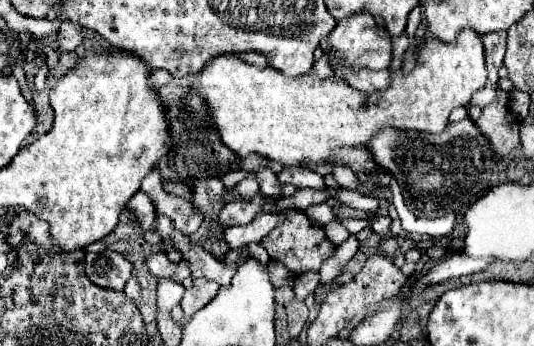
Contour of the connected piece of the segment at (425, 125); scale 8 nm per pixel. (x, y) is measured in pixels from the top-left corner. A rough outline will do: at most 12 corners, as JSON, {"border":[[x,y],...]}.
{"border":[[425,39],[385,91],[235,53],[191,91],[221,141],[285,167],[383,127],[439,133],[487,81],[483,41]]}

